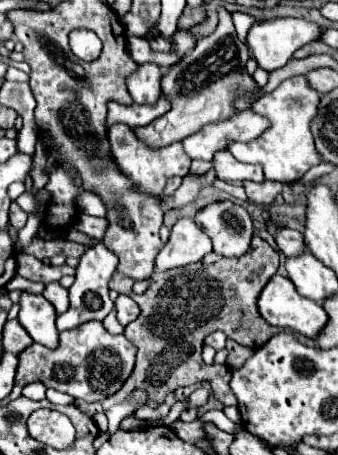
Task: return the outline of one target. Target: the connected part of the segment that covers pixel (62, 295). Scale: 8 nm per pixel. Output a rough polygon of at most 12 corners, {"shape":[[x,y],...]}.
{"shape":[[58,282],[46,284],[42,296],[56,314],[66,312],[68,290]]}

